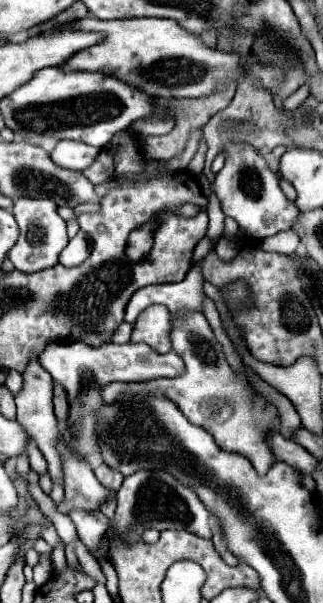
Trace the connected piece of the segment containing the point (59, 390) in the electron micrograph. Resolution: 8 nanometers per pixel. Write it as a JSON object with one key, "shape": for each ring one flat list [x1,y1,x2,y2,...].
{"shape":[[55,383,53,407,55,407,55,417,57,417,57,421,65,421,65,419,67,419,69,405,67,405,67,395,65,395,65,391,63,391,63,387,61,387,59,383]]}

